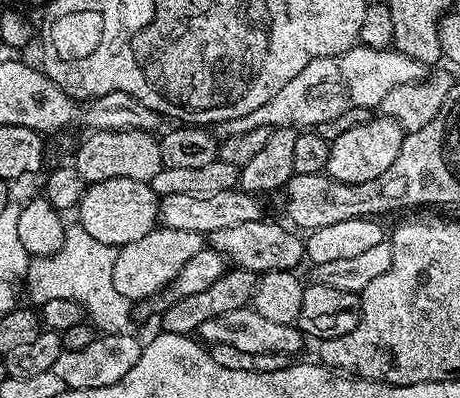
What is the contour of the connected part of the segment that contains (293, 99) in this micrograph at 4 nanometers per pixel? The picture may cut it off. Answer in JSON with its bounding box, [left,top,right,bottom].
[218,43,426,138]

